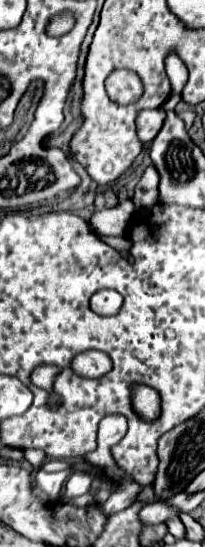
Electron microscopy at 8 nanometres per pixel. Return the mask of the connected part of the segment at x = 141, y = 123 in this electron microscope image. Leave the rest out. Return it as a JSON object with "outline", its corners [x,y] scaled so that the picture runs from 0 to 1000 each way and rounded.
{"outline":[[[790,197],[761,201],[693,201],[693,208],[673,208],[663,216],[663,234],[673,234],[673,249],[702,263],[732,263],[761,245],[790,238],[810,205]]]}

